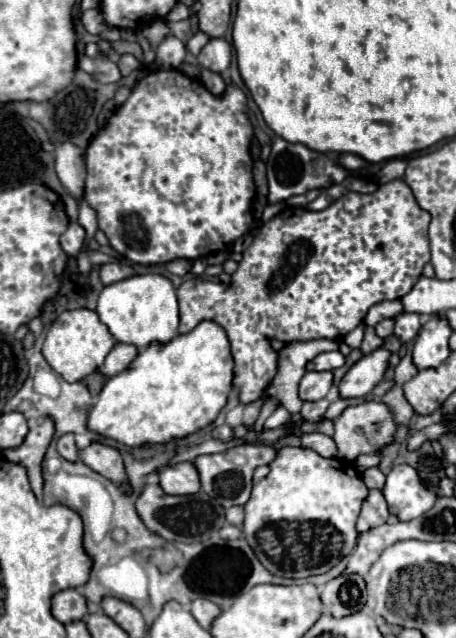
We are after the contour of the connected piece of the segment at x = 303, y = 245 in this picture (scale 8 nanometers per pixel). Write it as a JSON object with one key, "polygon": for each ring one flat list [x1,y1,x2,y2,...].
{"polygon":[[402,179,388,181,388,183,380,185,380,189,376,193,368,193,368,195,364,195,364,193,346,193,346,195,342,195,338,201,334,201,324,211,310,211,310,209,304,209,304,207,284,207,282,213,278,213,276,217,272,217,268,223,264,223,260,227,260,231,254,237,254,241,250,243,250,247,242,253,240,265,244,265,244,271,236,271,230,277,228,285,194,277,194,279,186,279,176,289,178,303,180,303,180,329,178,331,180,333,188,333,204,319,218,323,226,331,230,347,232,347,232,357,234,357,234,379,232,379,232,385,234,385,234,391,236,391,240,403,248,405,248,403,252,403,252,401,256,401,256,399,260,399,264,395,266,387,270,385,270,381,274,379,274,375,278,371,278,351,272,349,270,339,278,339,278,341,286,341,286,343,312,341,312,339,344,339,356,325,360,325,364,321,364,317,366,317,366,313,368,313,368,309,372,305,376,305,380,301,386,301,386,299,400,299,414,287,416,279,420,279,420,275,422,275,424,265,430,261,428,223,430,223,430,213,424,211,416,203,412,189]]}

